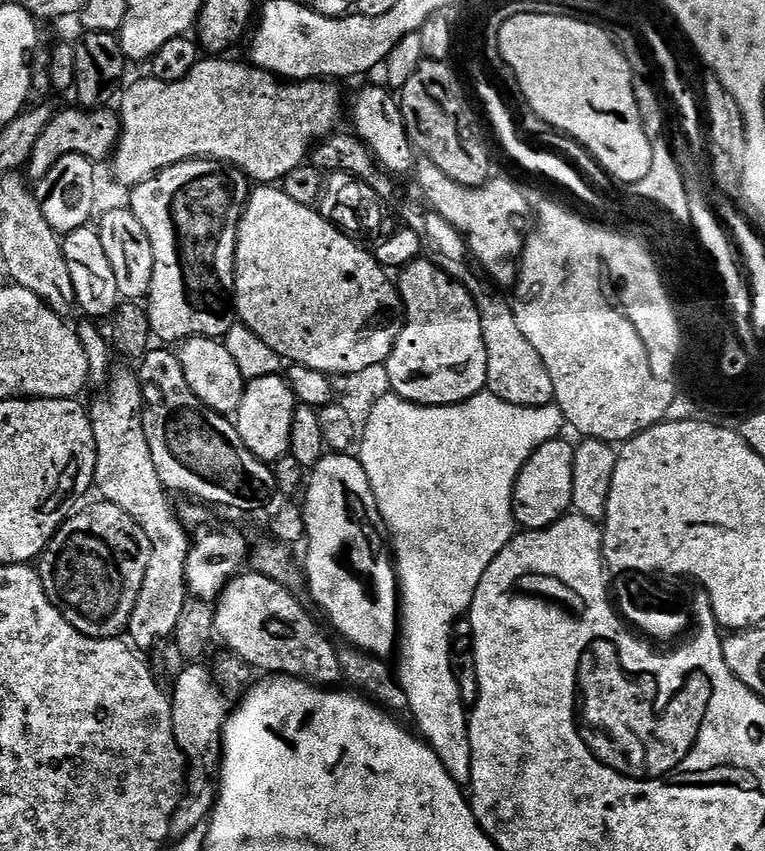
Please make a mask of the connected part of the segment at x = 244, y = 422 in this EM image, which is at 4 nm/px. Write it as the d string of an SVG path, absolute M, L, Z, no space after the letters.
M283 375L254 378L244 385L242 402L234 414L238 438L246 442L246 450L265 464L272 466L276 461L289 455L290 426L294 426L294 410L298 401Z

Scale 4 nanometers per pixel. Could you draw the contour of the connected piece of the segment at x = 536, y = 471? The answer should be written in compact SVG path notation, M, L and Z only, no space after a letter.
M557 438L538 446L534 454L522 466L516 479L512 495L512 512L517 525L524 530L548 528L557 524L562 517L569 515L574 494L574 454L573 441Z

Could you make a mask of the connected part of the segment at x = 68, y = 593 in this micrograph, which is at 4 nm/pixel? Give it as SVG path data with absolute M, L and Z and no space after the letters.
M101 499L99 503L92 504L89 508L81 507L65 519L38 558L38 571L44 593L63 614L66 622L70 622L74 630L101 640L120 638L127 633L130 614L134 612L134 602L138 602L138 590L142 590L142 578L146 578L146 562L150 562L150 542L142 526L138 526L138 522L134 522L134 518L126 514L126 510L105 499Z

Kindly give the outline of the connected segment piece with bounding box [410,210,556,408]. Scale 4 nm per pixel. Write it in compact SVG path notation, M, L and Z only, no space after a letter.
M424 210L421 216L410 220L410 226L418 234L421 253L431 264L438 265L445 274L464 285L476 304L478 318L482 322L482 338L486 342L487 391L513 406L537 408L553 403L556 398L554 382L550 382L550 370L546 370L546 362L538 358L538 350L534 350L526 334L522 334L509 297L495 292L491 288L493 285L474 267L467 240L458 230L454 230L454 226L450 226L450 222L446 222L446 218L442 218L442 214L431 210Z

